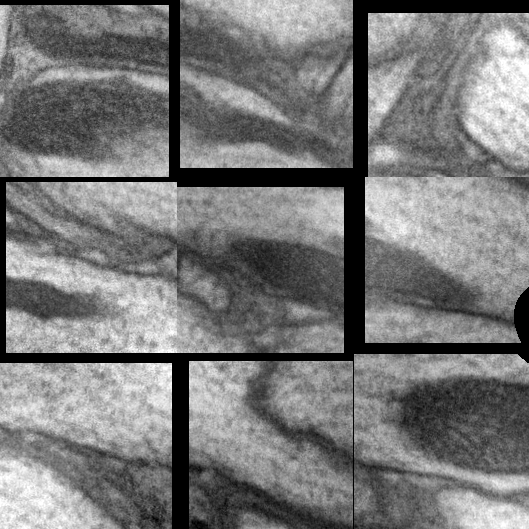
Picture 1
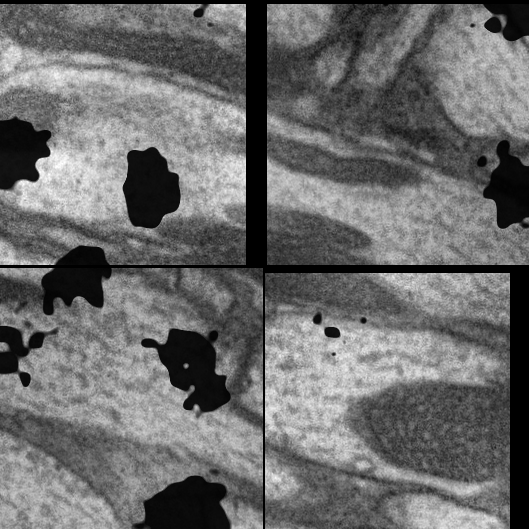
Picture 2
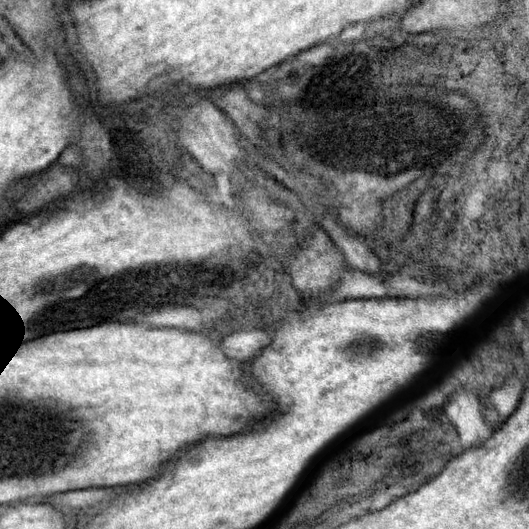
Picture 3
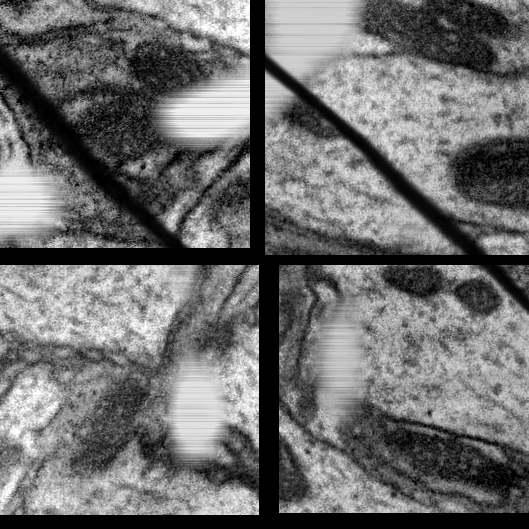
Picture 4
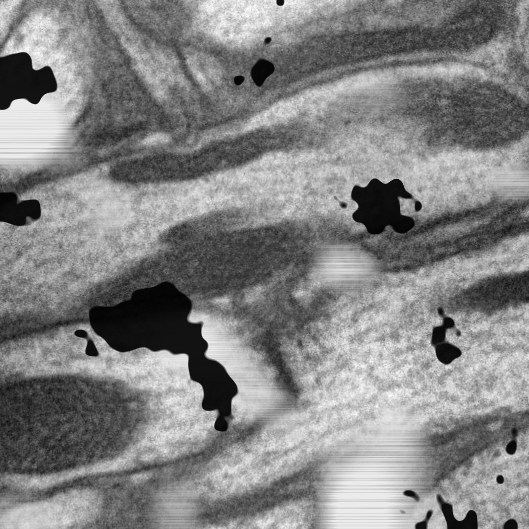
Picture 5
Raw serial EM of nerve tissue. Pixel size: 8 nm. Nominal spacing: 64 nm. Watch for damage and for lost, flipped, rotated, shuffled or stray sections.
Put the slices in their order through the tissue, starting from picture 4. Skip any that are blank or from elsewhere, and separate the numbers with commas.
4, 3, 1, 5, 2

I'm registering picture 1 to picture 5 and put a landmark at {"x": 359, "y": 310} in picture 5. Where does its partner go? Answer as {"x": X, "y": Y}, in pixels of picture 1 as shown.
{"x": 175, "y": 315}

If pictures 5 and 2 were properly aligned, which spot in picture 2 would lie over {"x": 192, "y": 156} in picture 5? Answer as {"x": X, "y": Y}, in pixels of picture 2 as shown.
{"x": 338, "y": 159}

